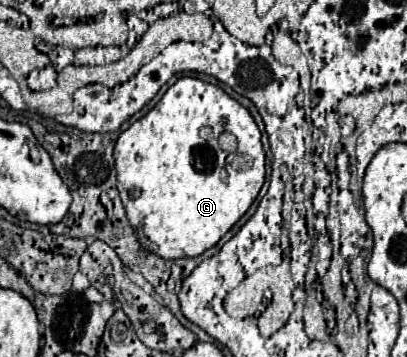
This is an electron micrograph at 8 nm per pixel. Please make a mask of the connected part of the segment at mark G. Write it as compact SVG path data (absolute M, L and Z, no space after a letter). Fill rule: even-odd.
M194 77L178 79L148 115L122 131L114 147L120 199L132 229L142 241L142 247L160 259L198 257L206 249L214 247L248 211L264 185L266 153L261 137L260 129L248 109L224 93L218 85L204 83ZM224 131L232 133L238 141L234 153L220 149L218 139Z

